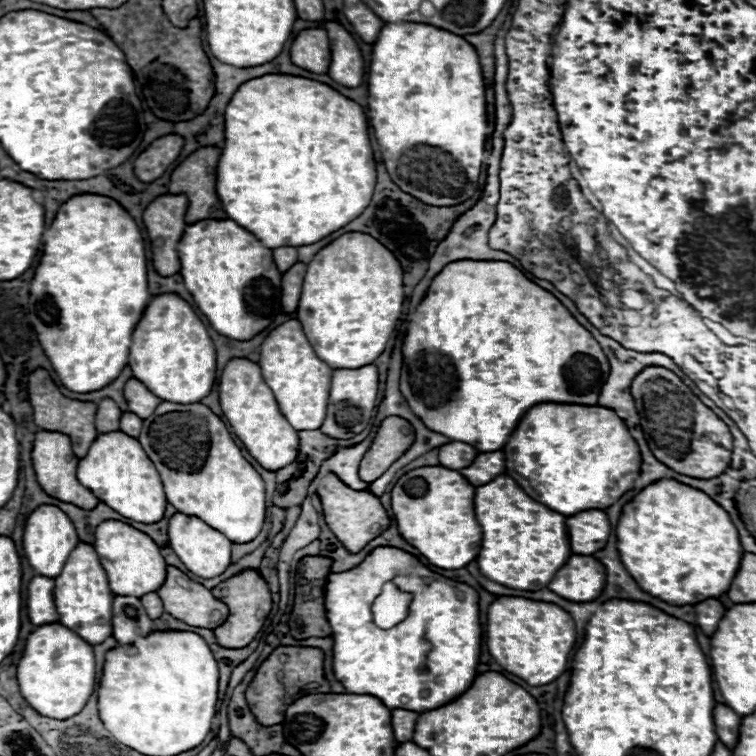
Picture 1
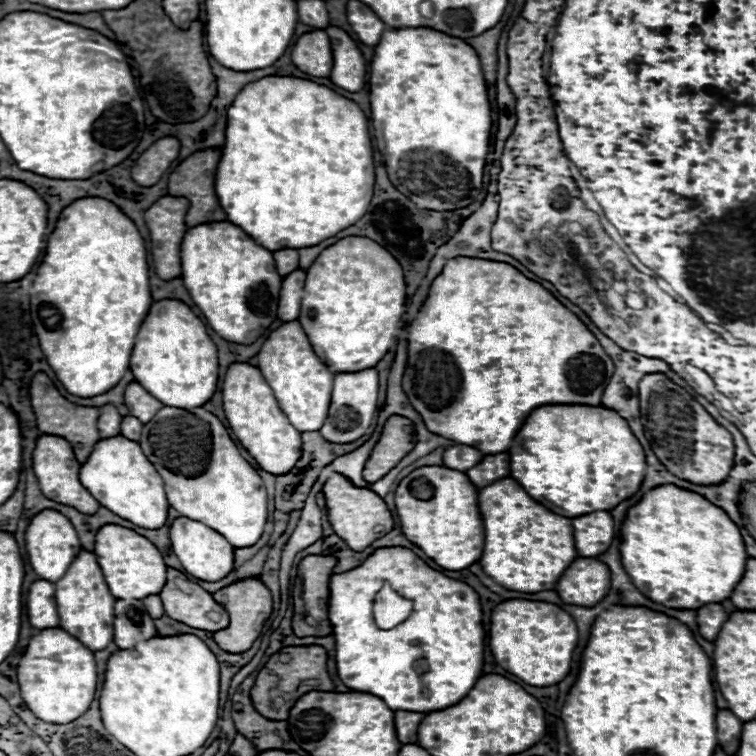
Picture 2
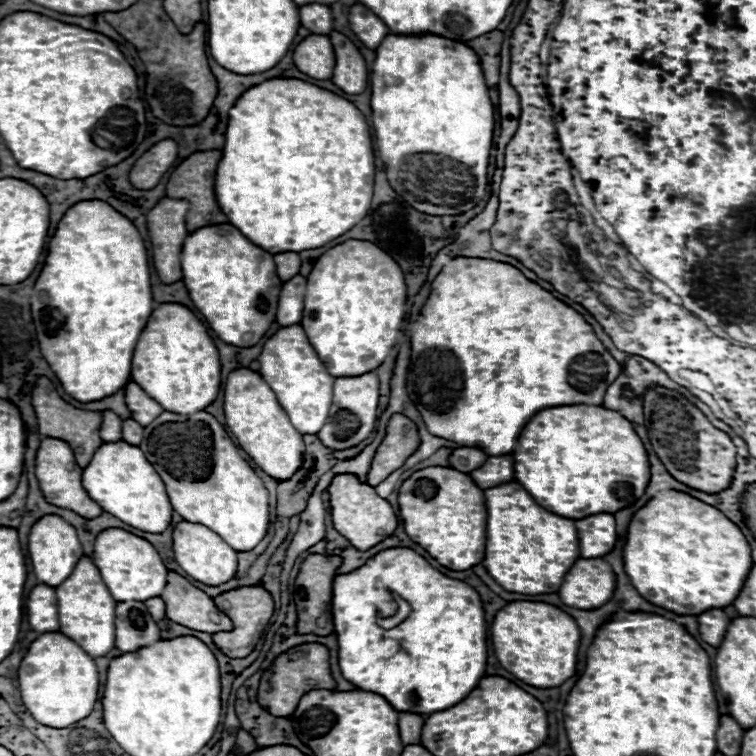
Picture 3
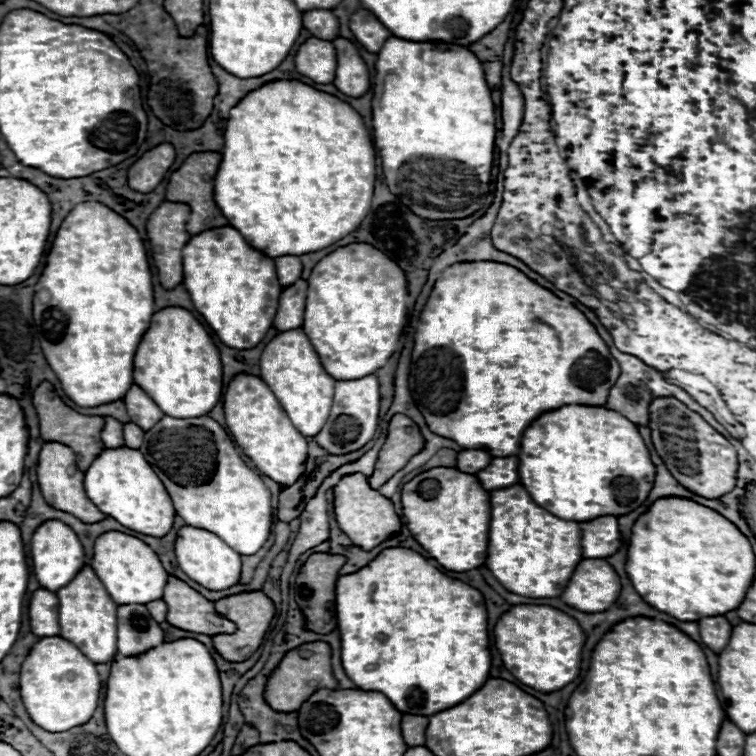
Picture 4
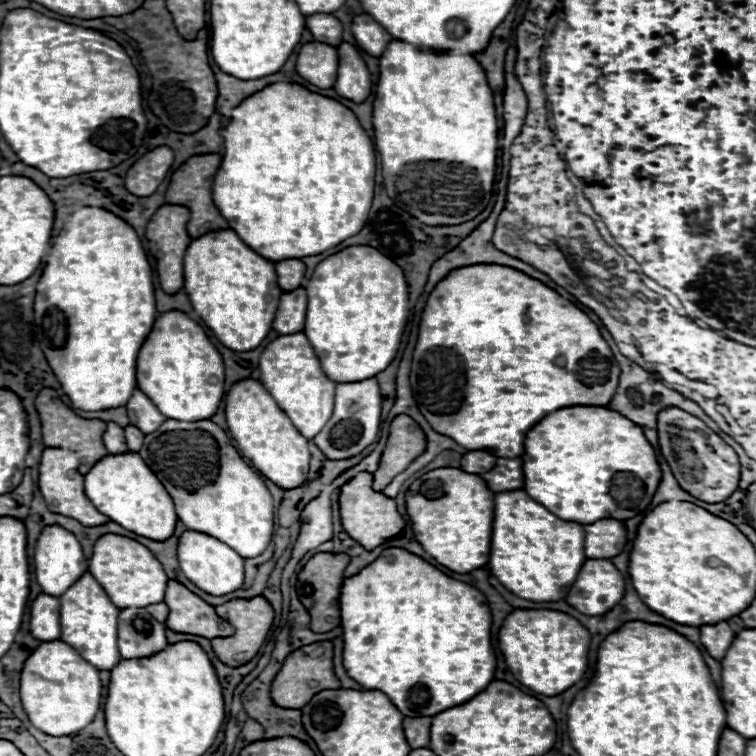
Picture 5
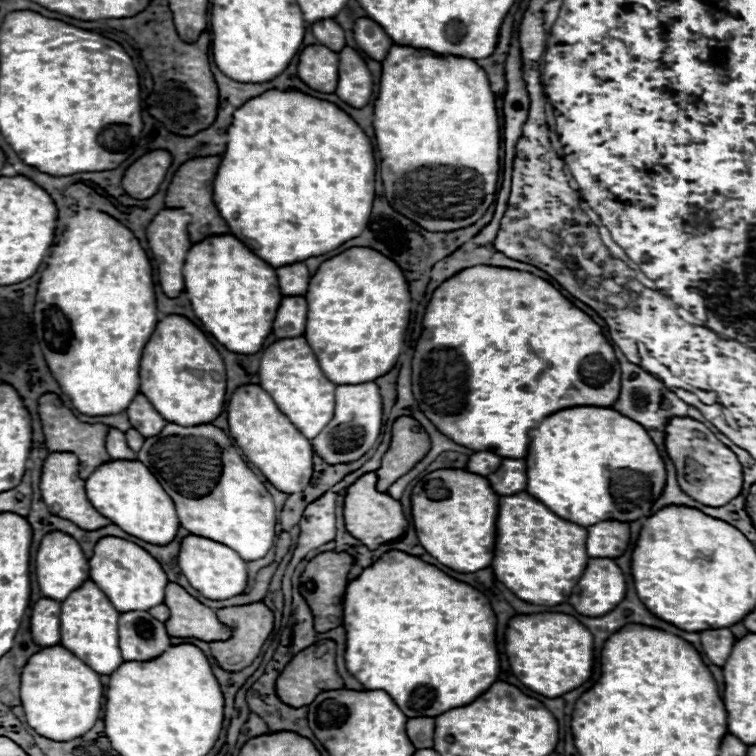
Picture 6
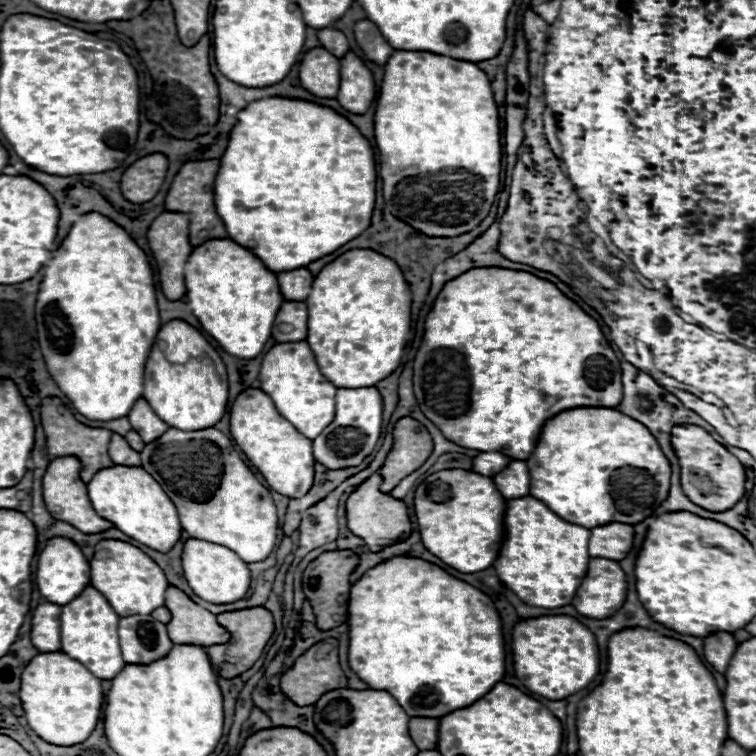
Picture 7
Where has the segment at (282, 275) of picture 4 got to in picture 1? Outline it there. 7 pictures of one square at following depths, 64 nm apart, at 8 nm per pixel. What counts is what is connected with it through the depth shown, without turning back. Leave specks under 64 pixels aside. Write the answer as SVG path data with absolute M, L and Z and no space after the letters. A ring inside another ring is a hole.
M284 246L284 248L274 248L274 262L278 266L278 270L284 274L286 270L290 270L296 262L298 262L298 250L292 246Z

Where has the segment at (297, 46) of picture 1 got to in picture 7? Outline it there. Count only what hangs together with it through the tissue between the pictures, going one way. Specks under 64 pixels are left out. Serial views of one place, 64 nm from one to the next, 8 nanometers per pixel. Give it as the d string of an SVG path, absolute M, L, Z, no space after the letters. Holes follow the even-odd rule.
M314 48L302 56L300 82L310 94L336 98L340 88L340 60L324 48Z

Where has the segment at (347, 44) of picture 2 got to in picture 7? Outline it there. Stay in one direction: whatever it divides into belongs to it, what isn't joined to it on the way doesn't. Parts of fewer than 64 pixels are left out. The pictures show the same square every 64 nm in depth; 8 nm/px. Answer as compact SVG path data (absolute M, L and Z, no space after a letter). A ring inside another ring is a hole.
M348 52L340 60L340 68L342 68L342 88L338 90L336 96L340 106L352 114L364 114L376 96L372 72L352 52Z

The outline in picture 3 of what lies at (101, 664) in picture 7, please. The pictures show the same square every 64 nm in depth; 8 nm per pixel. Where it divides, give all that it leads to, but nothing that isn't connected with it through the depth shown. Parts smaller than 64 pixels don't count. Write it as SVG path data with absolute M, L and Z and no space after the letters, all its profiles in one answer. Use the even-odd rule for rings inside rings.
M84 556L82 564L78 564L78 568L74 570L74 576L70 576L70 580L62 584L62 588L56 588L56 598L58 598L58 614L62 624L60 632L70 640L74 640L92 658L106 656L114 648L114 640L116 640L116 626L114 626L116 602L108 594L108 588L102 582L100 572L90 558Z

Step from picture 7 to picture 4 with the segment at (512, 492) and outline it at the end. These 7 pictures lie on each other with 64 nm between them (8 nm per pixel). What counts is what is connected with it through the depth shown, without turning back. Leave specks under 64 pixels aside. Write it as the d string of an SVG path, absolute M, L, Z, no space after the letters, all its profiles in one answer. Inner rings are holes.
M506 456L506 458L494 458L488 468L476 474L478 480L486 490L500 490L514 484L520 484L518 476L518 458Z

